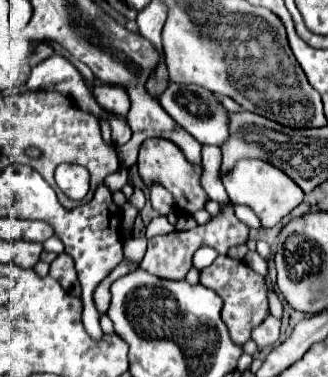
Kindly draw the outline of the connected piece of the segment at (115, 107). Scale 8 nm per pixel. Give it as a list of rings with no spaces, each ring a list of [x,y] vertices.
[[[98,85],[92,91],[96,103],[112,113],[122,113],[126,115],[130,109],[130,101],[128,101],[128,91],[120,85]]]

